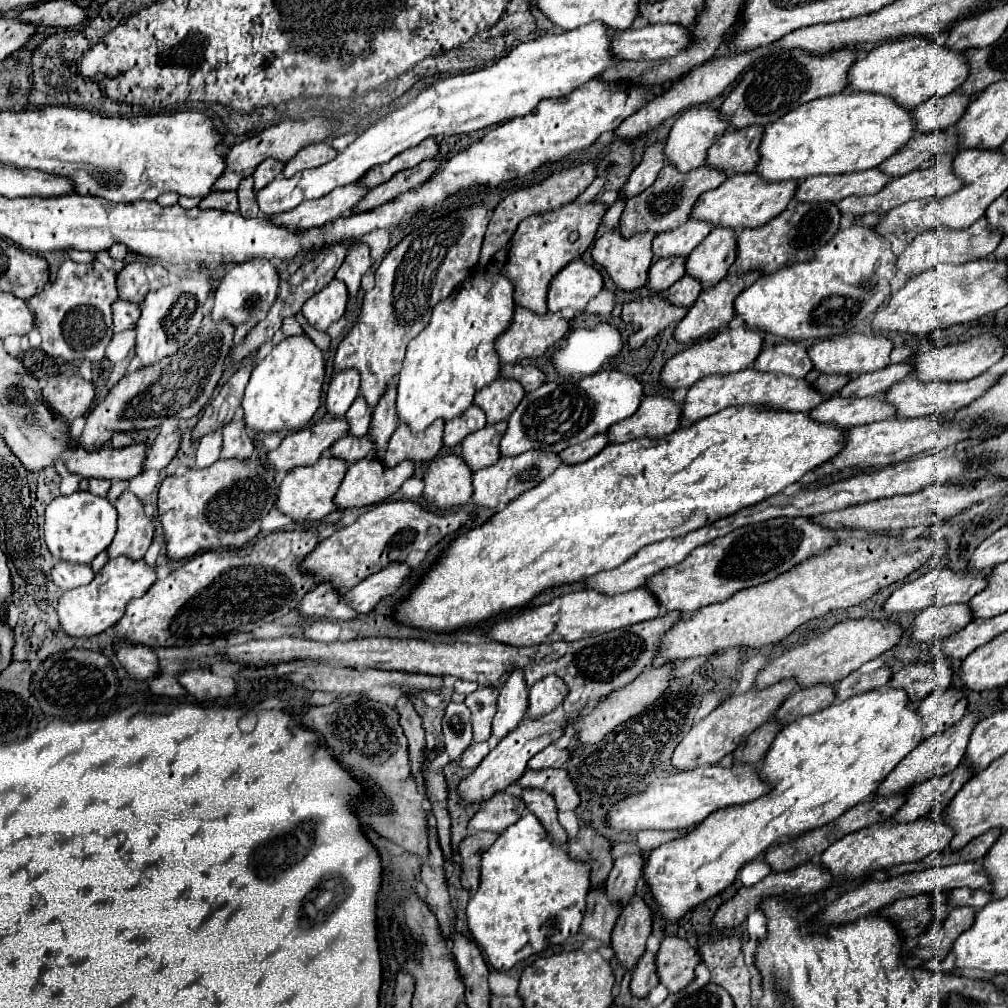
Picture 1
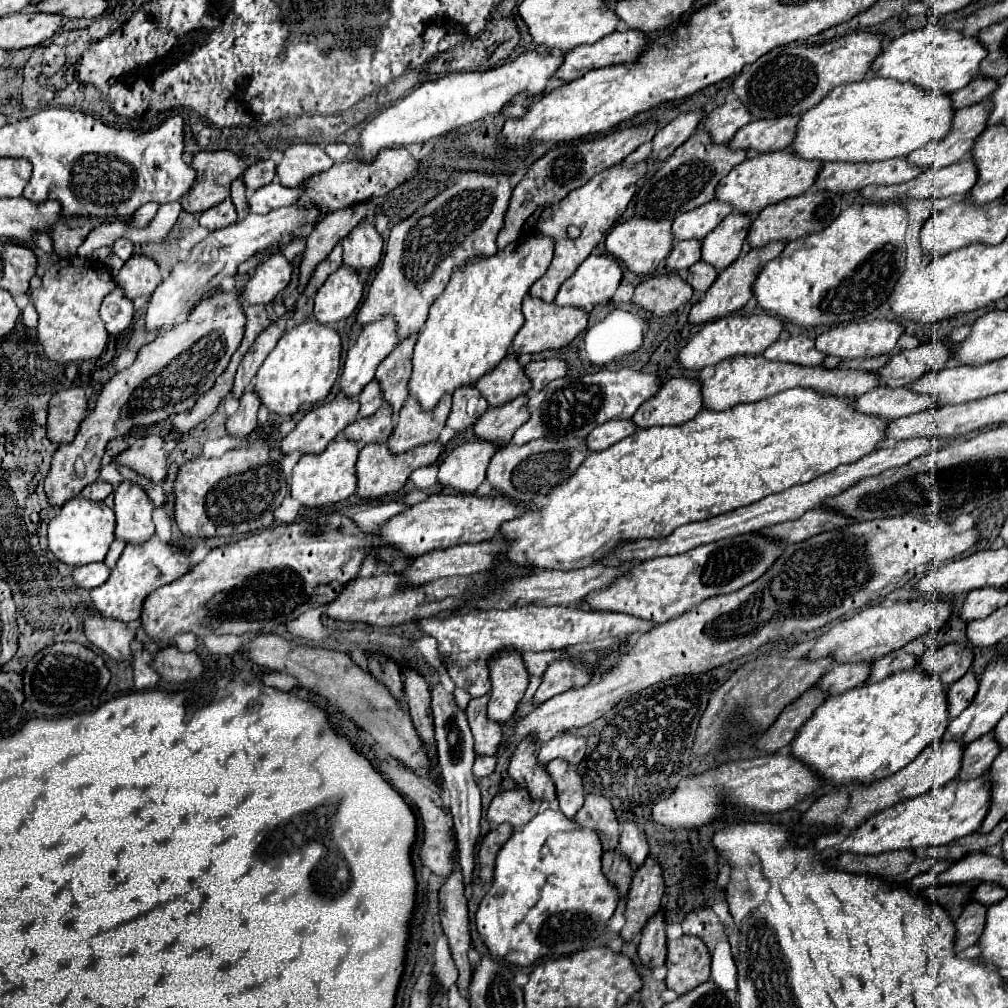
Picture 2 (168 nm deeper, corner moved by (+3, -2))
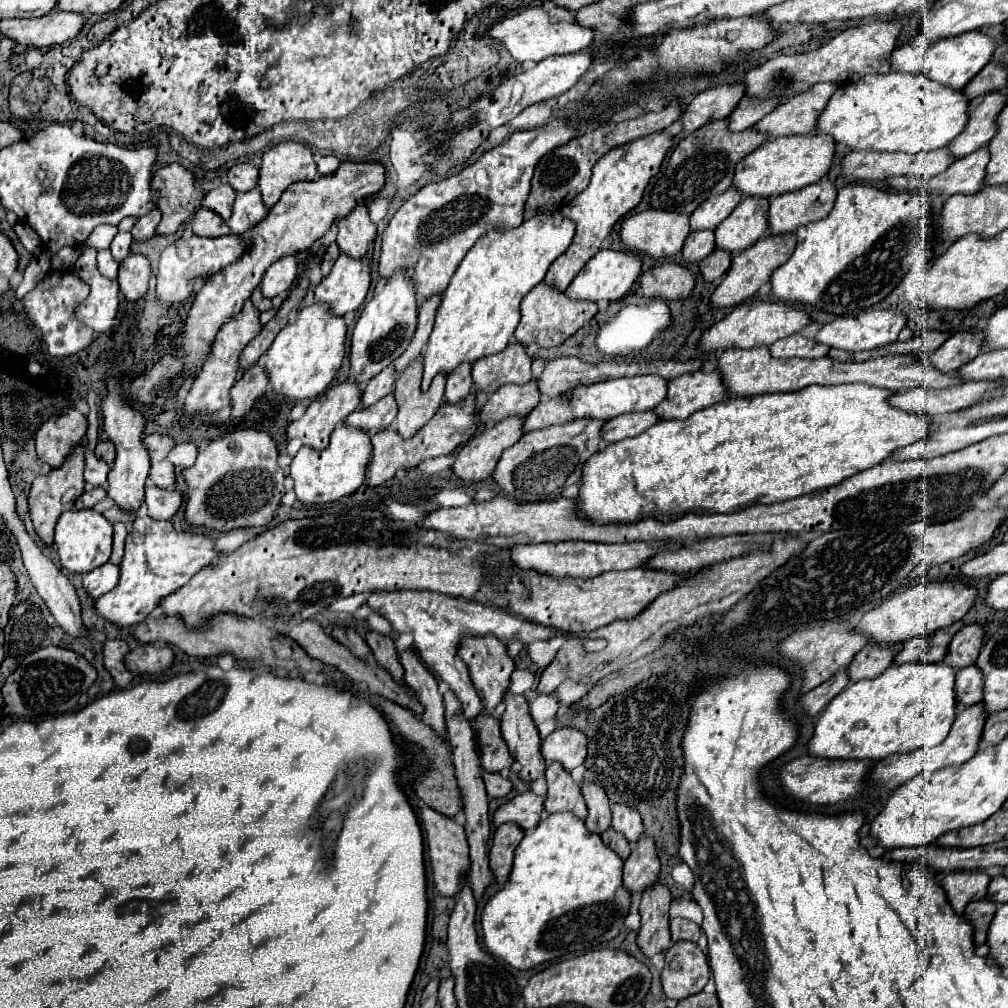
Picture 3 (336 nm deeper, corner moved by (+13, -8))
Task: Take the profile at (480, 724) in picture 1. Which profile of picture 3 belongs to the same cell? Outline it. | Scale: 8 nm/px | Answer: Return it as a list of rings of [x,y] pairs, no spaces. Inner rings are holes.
[[[480,713],[472,727],[482,747],[482,767],[488,773],[500,773],[502,769],[510,769],[514,759],[506,747],[506,741],[502,739],[500,721],[486,713]]]

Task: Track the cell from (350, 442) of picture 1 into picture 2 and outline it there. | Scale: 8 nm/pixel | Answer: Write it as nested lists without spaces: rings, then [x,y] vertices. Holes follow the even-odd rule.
[[[380,407],[372,417],[358,419],[356,423],[344,429],[346,439],[356,441],[356,443],[362,441],[362,445],[376,443],[376,441],[386,443],[390,433],[392,433],[392,413],[388,413],[388,407]]]

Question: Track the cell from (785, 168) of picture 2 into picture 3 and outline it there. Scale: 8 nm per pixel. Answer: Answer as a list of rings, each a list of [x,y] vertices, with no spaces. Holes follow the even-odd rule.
[[[812,133],[812,135],[788,135],[768,139],[760,145],[754,153],[744,157],[734,175],[734,187],[742,191],[742,195],[760,195],[760,197],[776,197],[788,191],[798,191],[806,185],[820,181],[834,159],[836,145],[834,139],[826,133]]]

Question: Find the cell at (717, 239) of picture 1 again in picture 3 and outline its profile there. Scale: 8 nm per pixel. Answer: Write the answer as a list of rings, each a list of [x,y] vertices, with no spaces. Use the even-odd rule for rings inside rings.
[[[744,197],[742,203],[722,221],[716,233],[716,247],[736,253],[754,245],[768,231],[768,207],[766,197]]]

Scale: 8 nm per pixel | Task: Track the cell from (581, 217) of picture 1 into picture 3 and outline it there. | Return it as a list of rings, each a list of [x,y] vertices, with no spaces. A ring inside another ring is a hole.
[[[658,131],[642,139],[618,145],[610,149],[602,159],[598,159],[598,163],[594,165],[592,181],[586,187],[586,191],[582,191],[566,207],[562,207],[562,213],[572,217],[576,223],[576,237],[568,247],[568,251],[550,265],[548,275],[544,279],[546,283],[558,283],[558,287],[562,289],[570,285],[570,281],[588,263],[588,259],[592,259],[600,251],[604,239],[610,235],[614,225],[642,201],[642,195],[650,179],[660,171],[662,161],[672,145],[674,137],[668,131]]]

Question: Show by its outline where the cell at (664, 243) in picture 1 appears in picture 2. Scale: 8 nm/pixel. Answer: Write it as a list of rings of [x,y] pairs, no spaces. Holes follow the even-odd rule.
[[[710,201],[698,209],[682,213],[672,223],[672,235],[676,241],[686,239],[704,239],[732,209],[728,205],[720,205],[718,201]]]

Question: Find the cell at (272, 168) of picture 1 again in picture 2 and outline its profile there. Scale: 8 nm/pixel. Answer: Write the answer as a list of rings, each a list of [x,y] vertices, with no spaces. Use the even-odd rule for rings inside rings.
[[[268,159],[268,161],[258,161],[254,165],[250,165],[244,173],[244,183],[250,191],[256,191],[268,183],[272,183],[276,179],[276,165]]]

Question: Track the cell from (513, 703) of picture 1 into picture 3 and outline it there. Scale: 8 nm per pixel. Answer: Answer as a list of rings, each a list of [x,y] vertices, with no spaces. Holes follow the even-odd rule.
[[[492,633],[482,635],[482,637],[464,635],[462,641],[460,641],[460,647],[458,647],[458,655],[468,665],[470,679],[472,679],[472,683],[474,683],[486,711],[494,709],[502,701],[502,697],[504,697],[504,693],[506,693],[506,689],[510,685],[510,675],[514,671],[514,661],[508,657],[506,645],[502,641],[498,641],[498,637],[492,635]]]

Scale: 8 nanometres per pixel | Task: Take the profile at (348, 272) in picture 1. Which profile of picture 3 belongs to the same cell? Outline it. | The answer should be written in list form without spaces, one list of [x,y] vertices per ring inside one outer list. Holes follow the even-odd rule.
[[[358,203],[352,213],[346,217],[340,217],[336,221],[338,227],[338,239],[340,251],[358,259],[368,253],[370,241],[376,237],[376,225],[368,217],[368,209],[364,203]]]

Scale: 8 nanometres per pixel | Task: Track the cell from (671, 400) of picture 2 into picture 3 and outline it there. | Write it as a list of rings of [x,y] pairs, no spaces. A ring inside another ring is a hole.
[[[714,369],[710,373],[696,371],[696,373],[686,373],[686,375],[680,375],[680,377],[672,379],[668,383],[668,395],[656,407],[656,411],[658,411],[660,419],[686,419],[692,413],[696,413],[698,409],[706,409],[706,407],[710,407],[714,403],[720,403],[720,401],[726,401],[726,399],[728,399],[728,389],[726,389],[718,369]]]

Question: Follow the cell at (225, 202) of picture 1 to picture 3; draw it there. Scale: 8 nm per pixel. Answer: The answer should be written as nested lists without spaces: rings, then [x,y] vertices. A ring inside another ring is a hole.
[[[200,207],[194,217],[192,217],[192,231],[198,237],[222,237],[222,235],[230,235],[230,227],[226,225],[226,221],[210,211]]]

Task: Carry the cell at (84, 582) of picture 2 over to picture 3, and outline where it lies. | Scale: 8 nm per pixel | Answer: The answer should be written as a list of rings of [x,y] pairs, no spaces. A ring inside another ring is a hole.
[[[108,561],[106,565],[102,565],[102,567],[98,567],[98,569],[90,571],[90,573],[86,573],[86,575],[82,575],[82,579],[84,579],[86,591],[88,591],[94,599],[98,599],[98,597],[102,597],[104,593],[112,591],[112,589],[118,585],[120,567]]]

